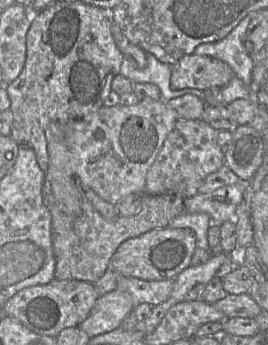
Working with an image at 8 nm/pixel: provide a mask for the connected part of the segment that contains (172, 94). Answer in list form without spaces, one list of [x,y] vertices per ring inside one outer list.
[[[146,52],[147,65],[143,69],[136,69],[123,57],[122,75],[132,83],[152,83],[161,92],[161,99],[169,101],[186,94],[192,94],[202,99],[206,106],[204,91],[192,88],[172,90],[170,86],[171,65],[159,61],[153,54]]]

